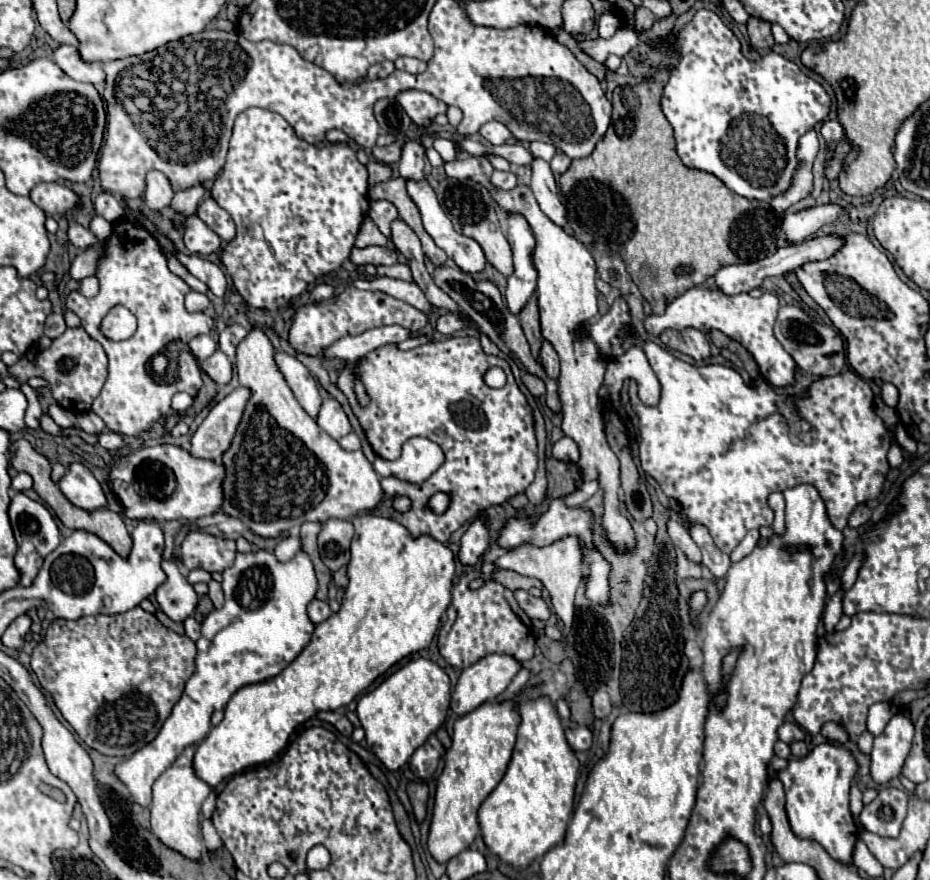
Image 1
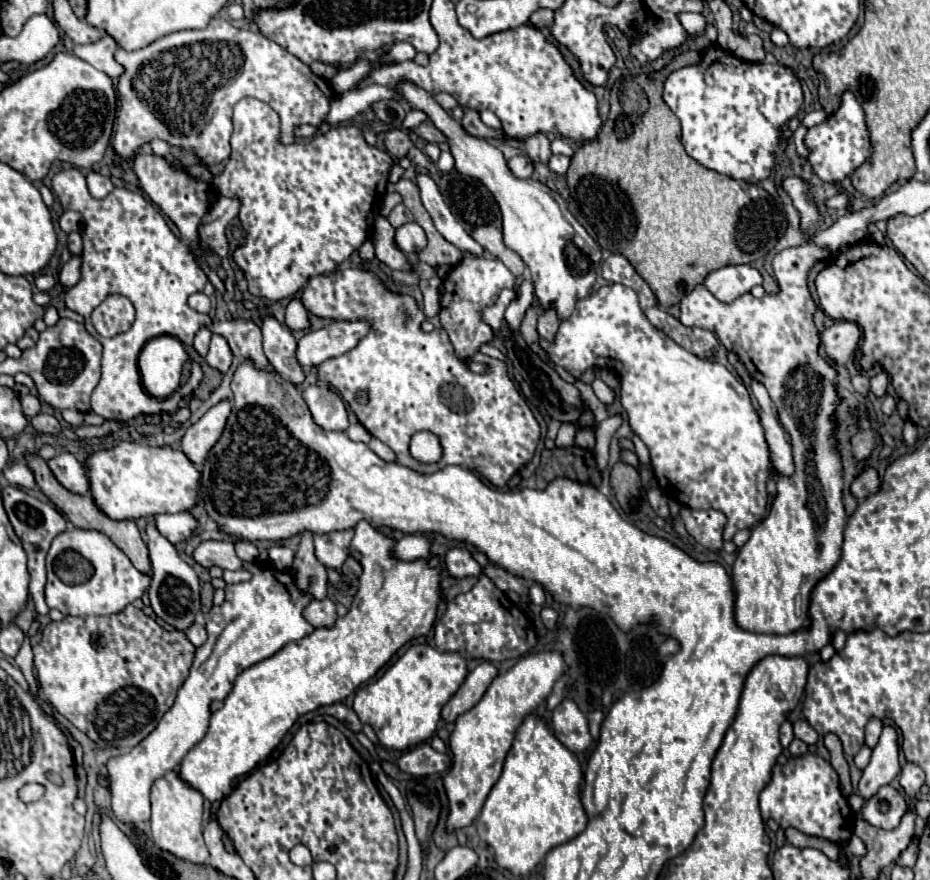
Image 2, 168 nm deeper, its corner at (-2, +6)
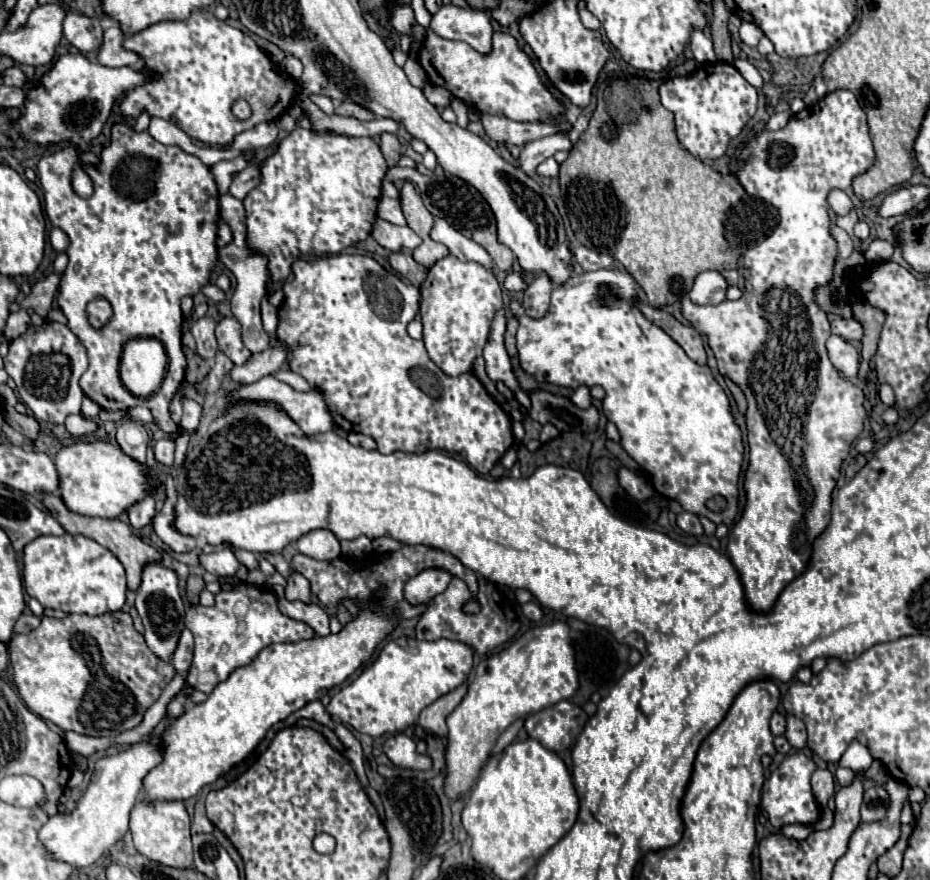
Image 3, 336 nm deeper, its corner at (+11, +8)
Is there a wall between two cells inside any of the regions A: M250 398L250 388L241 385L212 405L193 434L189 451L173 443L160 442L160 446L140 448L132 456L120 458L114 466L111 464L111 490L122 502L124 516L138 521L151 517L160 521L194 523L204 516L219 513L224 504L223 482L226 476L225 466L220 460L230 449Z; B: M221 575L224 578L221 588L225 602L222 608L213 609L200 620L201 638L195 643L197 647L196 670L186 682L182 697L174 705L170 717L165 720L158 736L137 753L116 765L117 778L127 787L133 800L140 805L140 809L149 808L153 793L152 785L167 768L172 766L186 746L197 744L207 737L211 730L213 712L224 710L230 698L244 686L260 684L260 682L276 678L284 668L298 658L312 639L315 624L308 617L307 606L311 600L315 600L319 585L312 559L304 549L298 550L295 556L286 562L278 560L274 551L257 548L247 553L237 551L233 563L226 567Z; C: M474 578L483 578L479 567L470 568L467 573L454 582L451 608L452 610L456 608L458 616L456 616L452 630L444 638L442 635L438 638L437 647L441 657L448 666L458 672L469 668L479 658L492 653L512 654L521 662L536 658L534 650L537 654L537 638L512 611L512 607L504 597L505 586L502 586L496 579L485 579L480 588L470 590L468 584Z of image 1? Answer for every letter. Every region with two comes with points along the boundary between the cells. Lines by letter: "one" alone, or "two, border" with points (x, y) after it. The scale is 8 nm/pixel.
A: two, border (189, 450), (196, 457), (219, 460)
B: one
C: one

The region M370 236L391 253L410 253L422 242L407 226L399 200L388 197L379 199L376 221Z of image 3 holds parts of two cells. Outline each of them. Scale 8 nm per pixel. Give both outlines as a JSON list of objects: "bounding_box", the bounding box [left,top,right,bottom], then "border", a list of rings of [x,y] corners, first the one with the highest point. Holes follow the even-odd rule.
[{"bounding_box":[376,197,407,226],"border":[[[380,197],[376,219],[386,220],[390,224],[395,224],[396,226],[407,225],[399,200],[388,197]]]},{"bounding_box":[370,219,422,253],"border":[[[376,219],[370,236],[391,253],[410,253],[422,242],[409,226],[396,226],[380,219]]]}]

